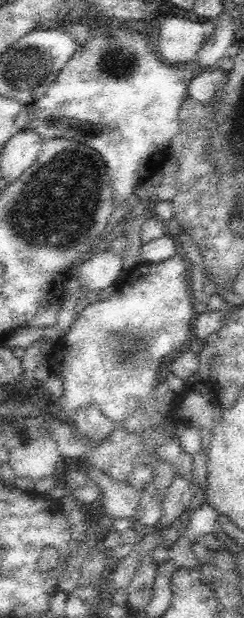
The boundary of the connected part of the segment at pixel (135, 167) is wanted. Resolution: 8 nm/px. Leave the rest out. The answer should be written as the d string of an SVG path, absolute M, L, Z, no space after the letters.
M112 21L112 25L106 25L106 23L100 23L96 25L92 31L90 31L90 39L84 43L84 45L78 45L77 50L73 53L73 56L68 59L64 64L64 67L57 75L56 81L45 91L45 95L38 99L34 104L35 118L30 122L28 129L35 131L44 140L48 139L72 139L72 141L84 143L90 146L94 151L100 153L100 157L105 161L107 170L112 178L112 190L114 190L114 196L118 200L118 206L124 207L126 201L128 201L131 194L138 189L138 185L142 185L144 181L149 180L152 175L158 173L159 167L166 161L166 158L170 156L169 146L173 139L180 132L180 115L182 103L187 99L187 89L189 81L195 76L183 65L174 67L171 64L162 63L162 60L157 58L157 52L155 50L155 44L152 42L152 37L148 37L146 33L138 33L130 27L118 27L116 21Z

